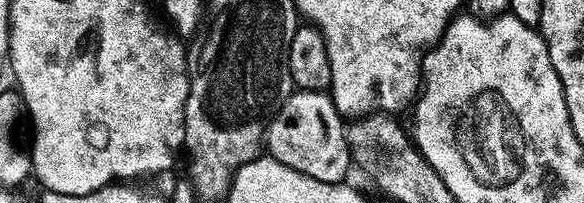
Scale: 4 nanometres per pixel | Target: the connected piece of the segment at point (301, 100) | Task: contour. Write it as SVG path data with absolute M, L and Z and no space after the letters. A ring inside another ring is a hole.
M303 89L293 91L280 105L281 102L272 114L274 117L267 121L263 145L268 156L311 179L332 185L344 182L351 168L347 125L341 122L342 114L333 106L332 96L325 91Z

